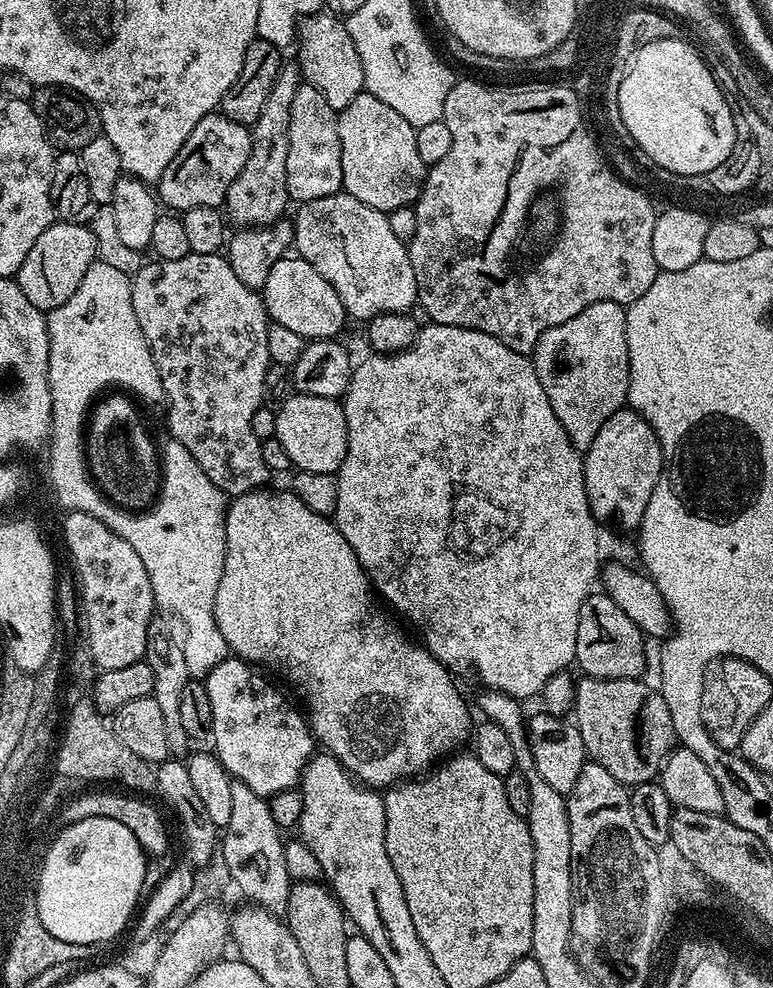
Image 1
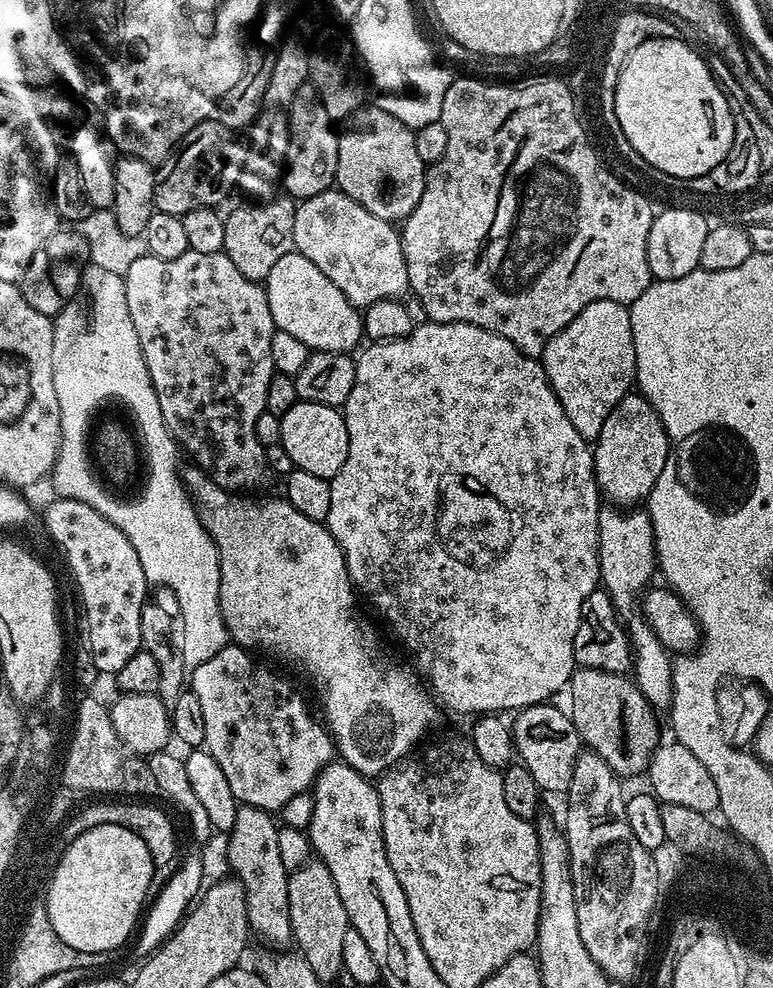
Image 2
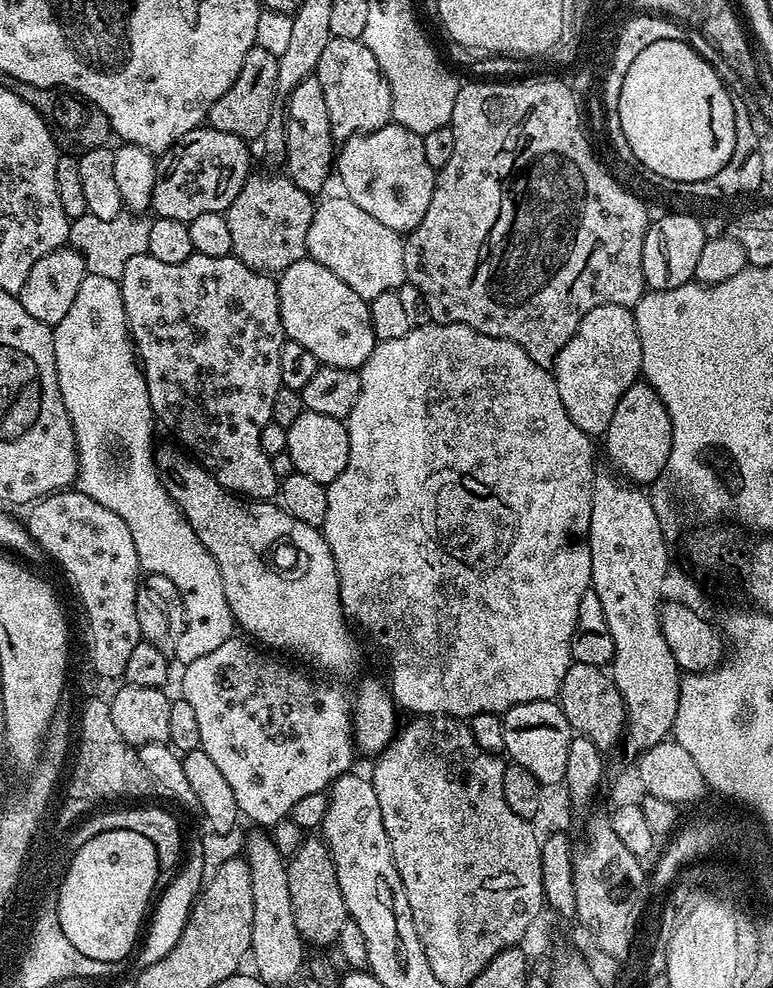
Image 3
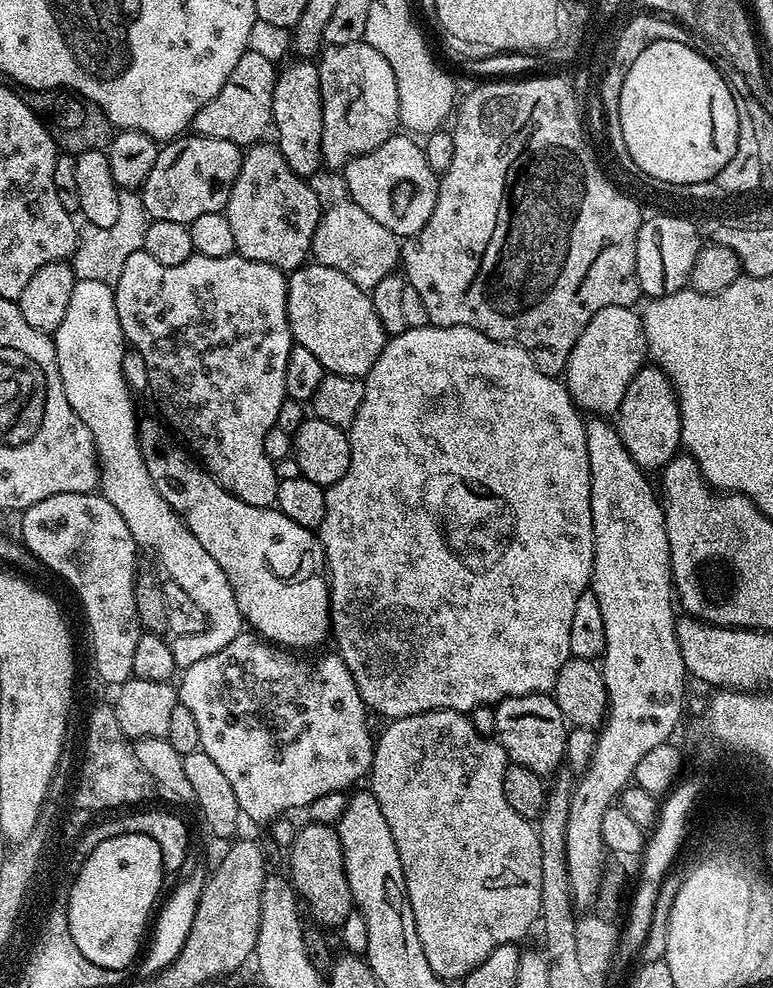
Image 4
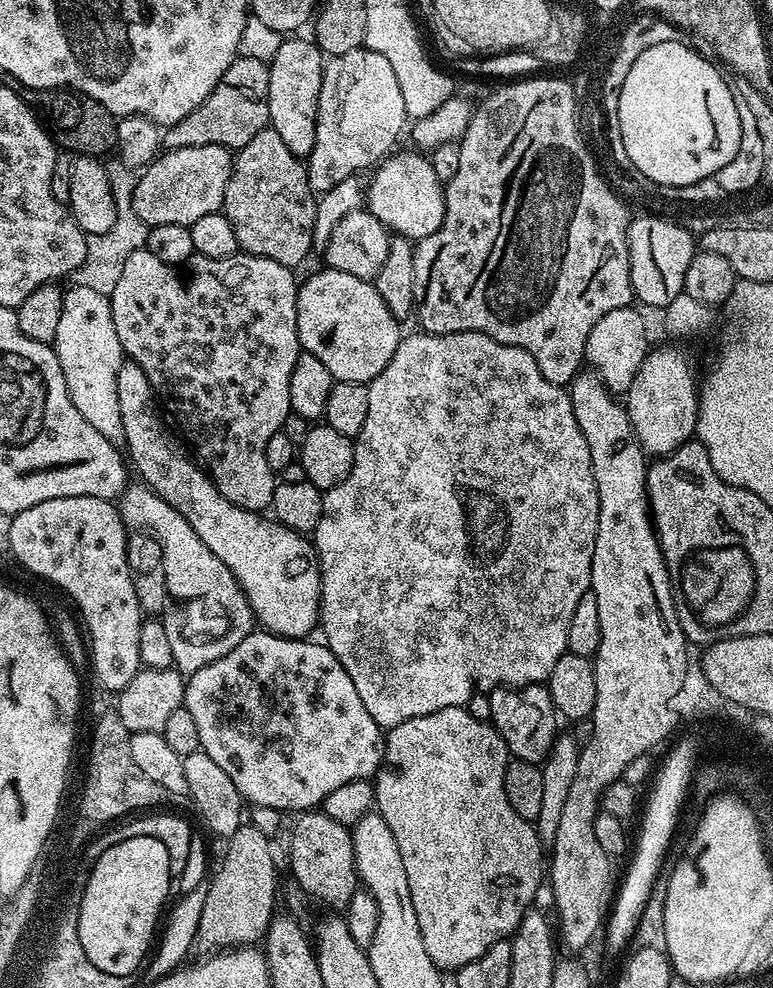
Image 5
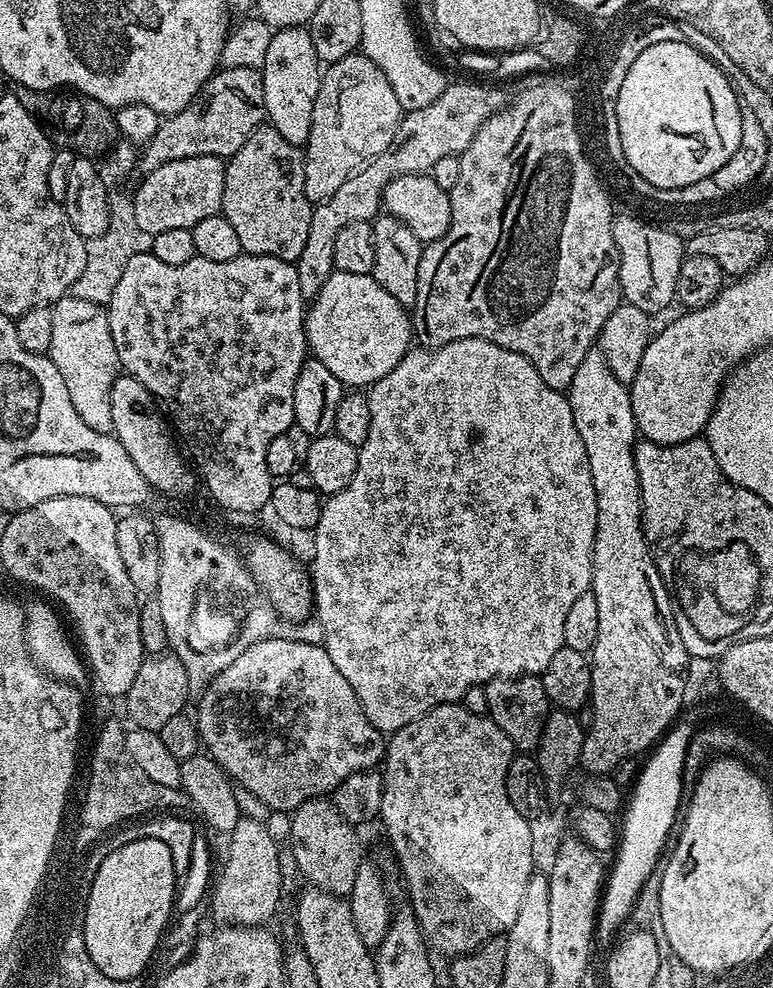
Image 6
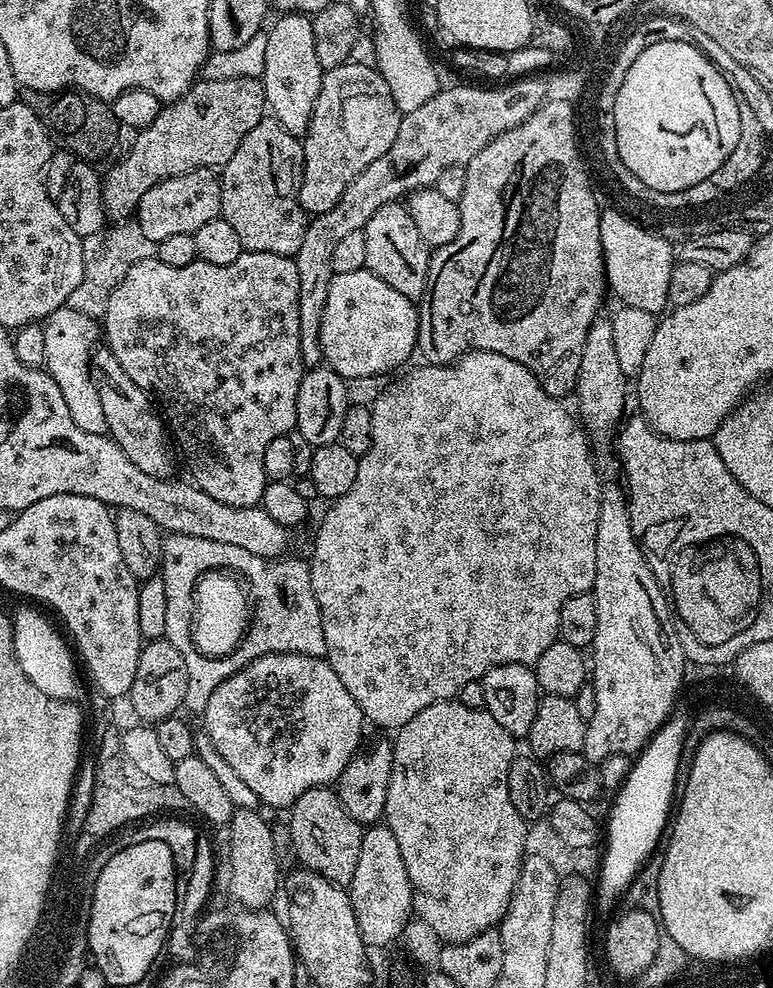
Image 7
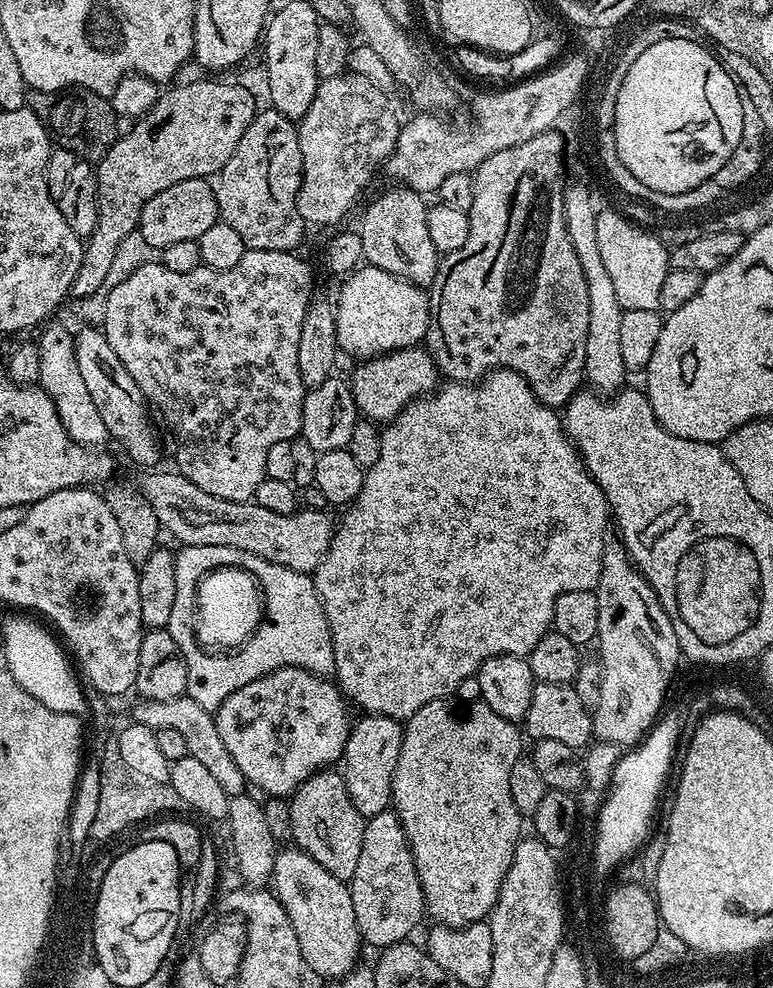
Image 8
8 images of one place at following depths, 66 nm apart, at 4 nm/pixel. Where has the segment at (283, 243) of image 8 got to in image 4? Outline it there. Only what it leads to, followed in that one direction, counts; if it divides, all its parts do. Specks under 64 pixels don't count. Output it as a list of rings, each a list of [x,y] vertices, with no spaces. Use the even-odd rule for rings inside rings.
[[[257,142],[243,153],[238,170],[238,178],[230,190],[226,215],[230,222],[230,230],[234,233],[234,246],[239,255],[254,262],[266,262],[280,269],[285,274],[291,274],[309,259],[312,250],[314,230],[322,215],[320,196],[311,188],[305,177],[294,174],[282,158],[279,147],[275,143]]]

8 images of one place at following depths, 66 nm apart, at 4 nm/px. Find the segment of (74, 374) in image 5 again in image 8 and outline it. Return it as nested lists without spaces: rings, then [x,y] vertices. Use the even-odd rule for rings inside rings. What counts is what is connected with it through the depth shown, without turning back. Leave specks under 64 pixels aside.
[[[49,323],[38,337],[40,346],[39,387],[50,394],[50,398],[62,418],[62,426],[70,434],[70,438],[75,444],[103,445],[100,443],[109,439],[106,422],[102,422],[102,414],[98,414],[98,409],[94,407],[94,401],[91,400],[90,394],[86,390],[86,382],[82,382],[82,374],[78,374],[78,358],[74,354],[76,342],[73,329],[68,329],[64,324],[51,324]]]

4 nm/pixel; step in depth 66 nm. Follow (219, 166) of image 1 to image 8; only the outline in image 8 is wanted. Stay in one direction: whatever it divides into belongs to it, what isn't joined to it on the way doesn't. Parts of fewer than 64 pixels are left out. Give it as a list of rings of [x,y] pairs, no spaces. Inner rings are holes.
[[[186,178],[186,182],[177,182],[175,186],[154,194],[154,198],[142,206],[138,231],[142,238],[146,238],[146,242],[150,242],[150,246],[162,249],[173,242],[199,240],[219,220],[215,187],[205,178]]]

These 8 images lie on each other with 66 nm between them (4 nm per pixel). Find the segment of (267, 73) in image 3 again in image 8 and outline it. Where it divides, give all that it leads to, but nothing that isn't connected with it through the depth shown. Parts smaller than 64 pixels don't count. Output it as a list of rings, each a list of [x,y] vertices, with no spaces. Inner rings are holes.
[[[205,78],[188,86],[175,85],[169,92],[161,91],[156,104],[144,116],[135,121],[136,124],[128,133],[117,135],[110,150],[95,165],[98,178],[98,222],[94,230],[87,236],[84,245],[82,266],[78,266],[78,274],[74,274],[71,295],[92,296],[104,288],[106,273],[114,262],[114,254],[118,246],[131,232],[137,231],[142,218],[142,206],[154,198],[162,190],[175,186],[177,182],[186,182],[186,178],[212,178],[230,162],[230,154],[238,150],[238,141],[246,134],[246,126],[258,111],[256,100],[248,88],[240,84],[223,84],[220,78]]]

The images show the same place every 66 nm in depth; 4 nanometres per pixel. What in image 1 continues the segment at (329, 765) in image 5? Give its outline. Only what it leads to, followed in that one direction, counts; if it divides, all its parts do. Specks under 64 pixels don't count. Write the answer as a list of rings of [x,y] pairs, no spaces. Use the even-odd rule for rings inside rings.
[[[226,658],[221,664],[214,666],[208,676],[203,677],[202,683],[206,686],[206,694],[210,698],[210,741],[212,740],[211,747],[216,757],[220,759],[233,781],[250,786],[254,794],[271,798],[282,790],[299,785],[300,776],[314,755],[314,737],[312,729],[308,727],[305,713],[299,707],[296,709],[263,674],[265,675],[263,671],[257,670],[246,660]]]

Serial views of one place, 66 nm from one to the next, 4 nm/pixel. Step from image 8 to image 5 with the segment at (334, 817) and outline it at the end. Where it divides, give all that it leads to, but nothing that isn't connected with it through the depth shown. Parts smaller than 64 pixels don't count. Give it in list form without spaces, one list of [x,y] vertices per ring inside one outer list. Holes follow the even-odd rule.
[[[309,810],[299,817],[300,820],[292,828],[292,841],[288,844],[288,860],[292,863],[290,875],[300,883],[302,890],[308,892],[313,901],[321,900],[329,904],[329,909],[347,909],[350,898],[358,891],[358,877],[356,874],[356,859],[354,858],[354,846],[349,825],[342,822],[334,822],[323,810]]]

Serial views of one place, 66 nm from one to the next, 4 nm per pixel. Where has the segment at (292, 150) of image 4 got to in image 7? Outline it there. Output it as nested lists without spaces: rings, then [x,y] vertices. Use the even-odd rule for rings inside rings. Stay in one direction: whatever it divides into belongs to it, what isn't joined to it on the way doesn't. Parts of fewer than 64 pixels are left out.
[[[289,12],[266,32],[264,102],[270,115],[282,122],[290,134],[303,137],[310,126],[314,102],[320,93],[326,69],[318,66],[318,54],[314,51],[314,26],[307,15]]]

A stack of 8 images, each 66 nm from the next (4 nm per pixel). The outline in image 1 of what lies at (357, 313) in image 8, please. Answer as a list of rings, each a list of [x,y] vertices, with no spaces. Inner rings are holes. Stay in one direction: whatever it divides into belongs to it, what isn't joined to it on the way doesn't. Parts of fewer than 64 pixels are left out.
[[[286,254],[274,262],[262,295],[269,321],[294,330],[294,334],[302,334],[305,342],[330,340],[341,335],[339,332],[344,328],[346,313],[342,298],[338,298],[338,290],[334,290],[334,286],[330,286],[330,282],[326,282],[326,278],[322,278],[322,274],[318,274],[318,270],[314,270],[310,262],[300,259],[299,255]]]

